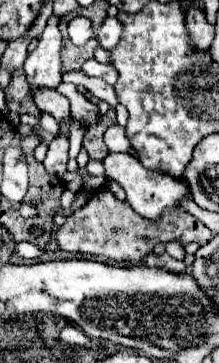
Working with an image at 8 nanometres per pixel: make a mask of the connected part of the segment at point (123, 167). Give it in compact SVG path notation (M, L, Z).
M111 153L103 159L103 163L105 163L105 177L119 181L119 185L127 193L129 205L145 219L157 221L161 213L165 213L167 209L177 209L181 205L181 199L191 197L191 193L187 193L187 183L183 179L173 179L171 175L159 173L159 171L149 171L141 165L137 157L129 153Z

